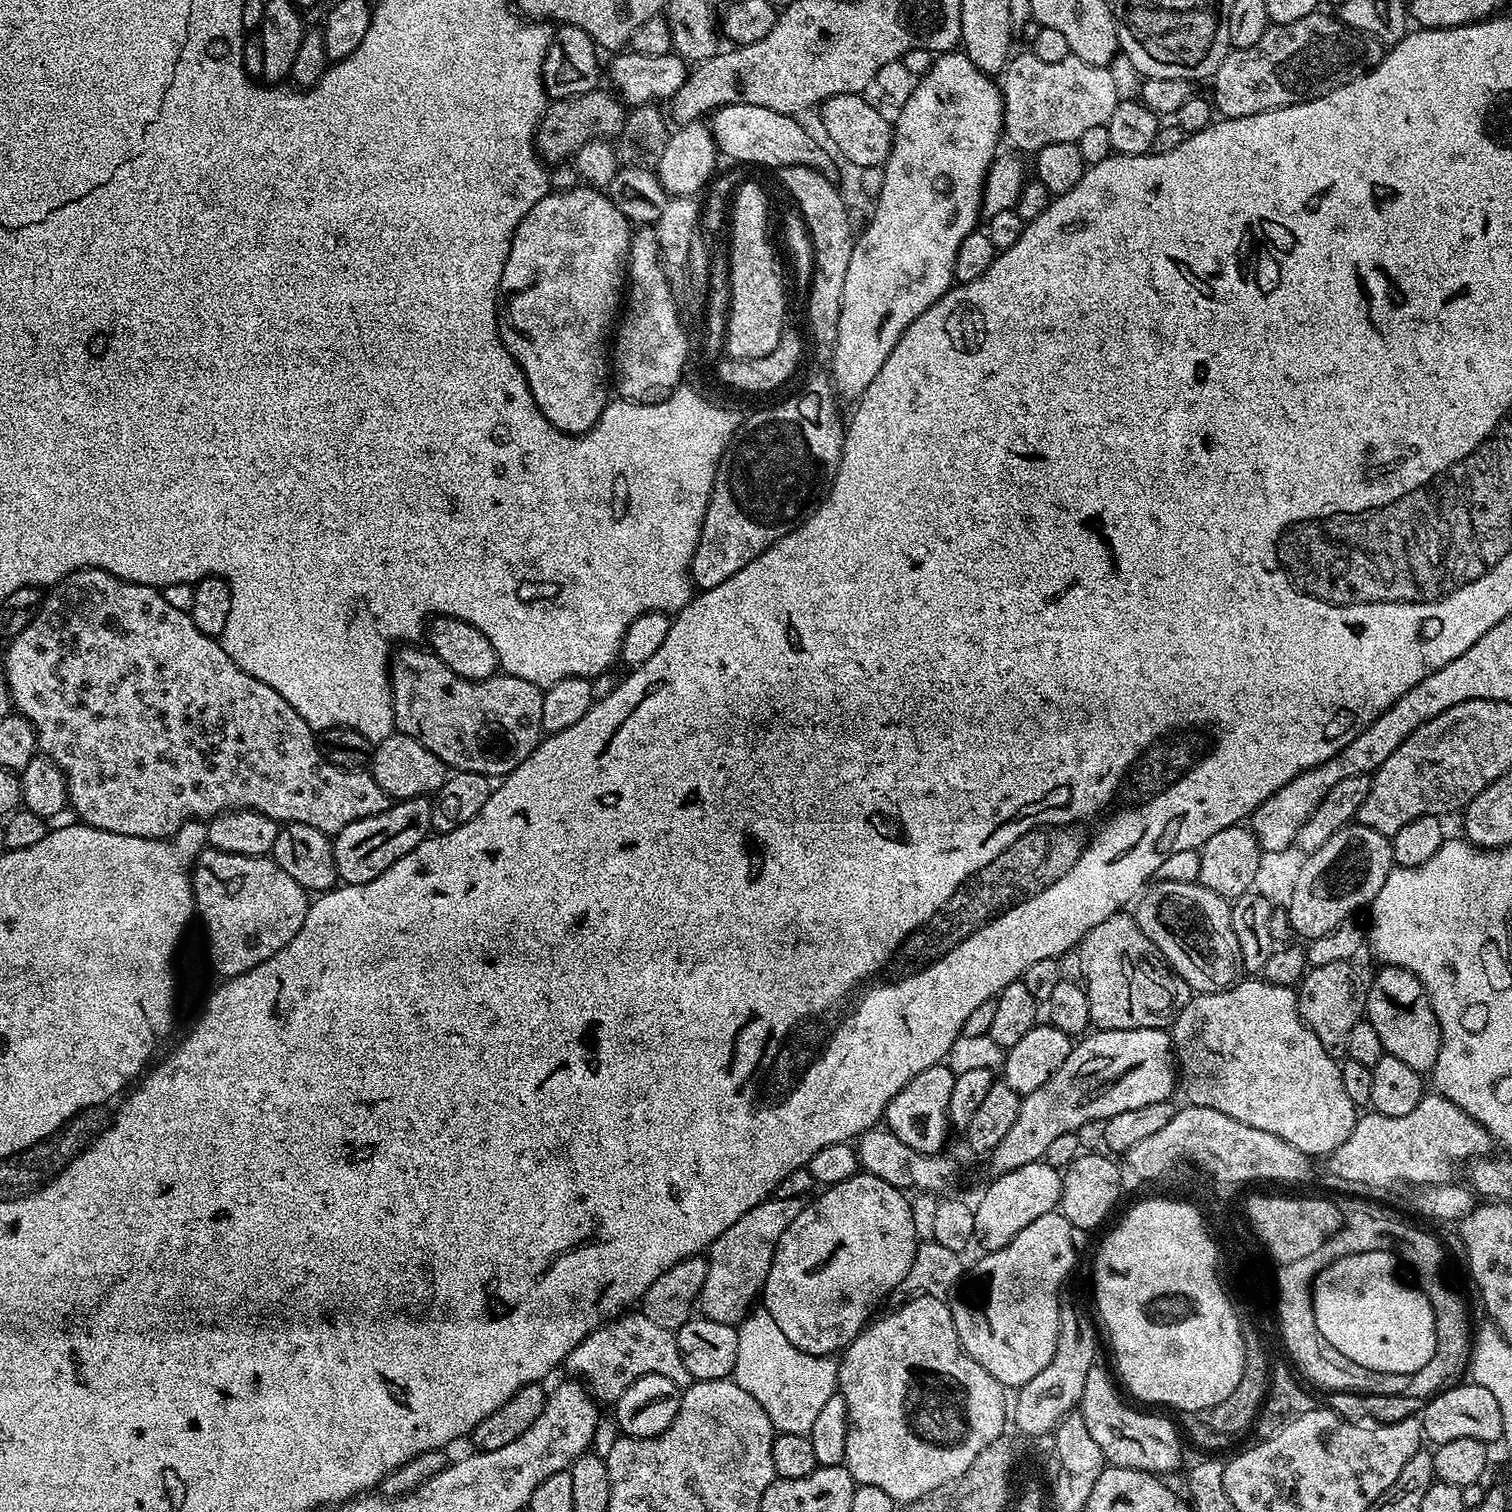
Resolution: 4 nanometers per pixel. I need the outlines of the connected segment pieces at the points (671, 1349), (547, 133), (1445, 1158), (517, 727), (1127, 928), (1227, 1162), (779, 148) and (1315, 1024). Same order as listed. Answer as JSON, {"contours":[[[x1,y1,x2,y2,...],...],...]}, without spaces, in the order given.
{"contours":[[[632,1311,621,1314,594,1329,585,1340,578,1342,578,1346,574,1346,574,1350,570,1350,566,1361,567,1375,572,1378,582,1378,593,1397,600,1402,605,1400,608,1406,615,1405,616,1400,622,1398,624,1391,634,1382,638,1382,638,1378,642,1378,646,1374,662,1374,662,1378,670,1378,670,1382,677,1384,681,1390,693,1383,690,1370,686,1370,686,1362,682,1362,682,1354,676,1345,675,1331,650,1322,650,1318,646,1318,643,1311]],[[603,87,594,89,593,92,587,92,586,94,578,94,577,96,571,96,565,100,552,100,548,107,545,108,542,118,540,119,540,125,536,128,536,155,544,161,545,165,553,166,559,160,575,157,576,152,580,147,586,145,588,142,594,139,605,139,619,137,624,130,624,118,626,115,626,105,615,91,607,90,604,92]],[[1425,1094,1418,1106,1410,1110,1410,1114,1384,1116,1372,1110,1364,1115,1357,1119,1346,1142,1342,1142,1342,1146,1329,1152,1326,1157,1329,1170,1352,1184,1365,1184,1368,1188,1392,1188,1400,1183,1411,1186,1450,1184,1457,1179,1456,1167,1459,1164,1464,1166,1473,1158,1489,1155,1493,1151,1491,1148,1494,1148,1492,1136,1477,1120,1439,1094]],[[420,646,397,647,390,664,395,731,422,742,422,746,426,746,430,754,434,754,449,769,457,772,503,778,509,776,522,762,526,762,526,758,530,758,542,739,542,689,530,682,522,682,522,678,503,674,485,680,463,680,431,650,416,647]],[[1127,911,1098,922,1080,941,1079,952,1078,976,1089,1000,1089,1018,1097,1029,1167,1029,1194,995,1192,987,1164,961,1154,942,1142,934,1135,915]],[[1193,1104,1177,1110,1169,1124,1151,1138,1130,1146,1126,1160,1138,1179,1156,1182,1161,1179,1160,1168,1164,1168,1164,1164,1172,1165,1172,1156,1200,1156,1200,1160,1208,1160,1220,1176,1228,1176,1237,1186,1243,1186,1247,1180,1300,1180,1310,1164,1309,1157,1290,1146,1290,1142,1278,1138,1278,1134,1258,1130,1258,1126,1246,1126,1246,1122,1230,1118,1230,1114]],[[726,104,711,113,710,127,717,149,723,155,725,152,732,160,741,160,744,164,761,164,762,167,773,170,804,164,822,173,831,173,829,149,823,143,820,145,798,121,796,116,783,116,780,112,766,110,766,106]],[[1346,960,1329,962,1327,966,1309,967,1304,979,1295,989,1298,1002,1298,1014,1306,1022,1310,1030,1314,1030,1314,1038,1322,1042,1322,1050,1337,1058,1347,1057,1346,1046,1354,1026,1366,1016,1366,988,1356,977,1353,965]]]}

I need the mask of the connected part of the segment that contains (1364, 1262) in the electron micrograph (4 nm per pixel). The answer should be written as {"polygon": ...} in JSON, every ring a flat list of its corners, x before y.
{"polygon":[[1363,1252,1338,1258,1317,1272,1312,1282,1312,1309,1330,1346,1366,1366,1390,1374,1412,1375,1435,1352,1435,1314,1419,1287,1407,1288,1396,1277,1397,1257,1391,1252]]}

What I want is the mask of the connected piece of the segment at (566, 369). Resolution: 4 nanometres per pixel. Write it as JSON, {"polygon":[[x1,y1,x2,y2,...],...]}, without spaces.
{"polygon":[[589,186,582,188,568,188,565,192,549,191,539,202,532,207,530,214,522,218,514,238,510,242,510,254,506,258,506,266,502,270,500,295,496,310,496,324,500,327,500,337,510,350,510,354,523,370,526,382,530,386,530,394,542,410,542,414,559,432,579,434,588,432,598,422,602,410,608,405,610,388,604,383,610,380,610,337,614,332,614,325,618,320,618,313,622,308,622,289,626,284,626,269,628,267,628,251,632,245,633,225,622,212,615,208,614,202,601,189]]}

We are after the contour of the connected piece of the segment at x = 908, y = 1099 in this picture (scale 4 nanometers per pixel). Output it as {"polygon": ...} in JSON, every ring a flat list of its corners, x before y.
{"polygon":[[941,1062,922,1070,894,1098,884,1110,884,1120,888,1131,893,1132,910,1150,918,1150,927,1156,934,1156,945,1151,944,1143,948,1140,950,1125,948,1123,948,1107,950,1094,954,1091,956,1072,947,1068,947,1063]]}

